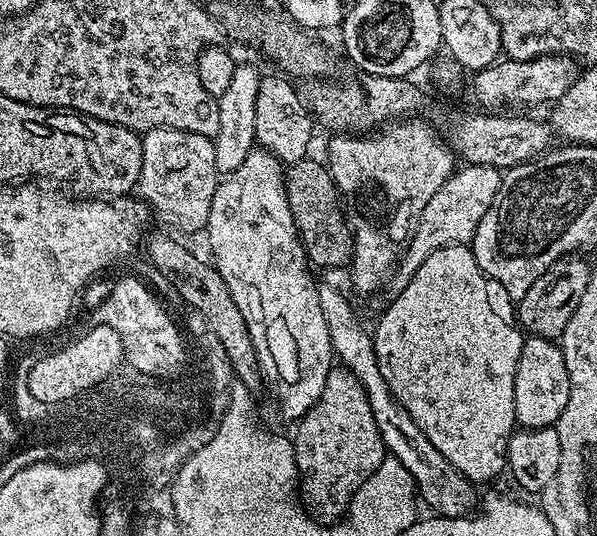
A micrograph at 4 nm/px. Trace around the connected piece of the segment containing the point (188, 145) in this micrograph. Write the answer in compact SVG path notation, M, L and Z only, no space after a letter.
M160 127L144 132L141 140L143 145L143 169L139 173L136 190L141 191L140 198L152 205L173 227L181 231L204 232L207 217L211 213L211 197L215 197L215 189L219 182L219 172L215 165L215 145L208 135L191 133L183 129Z

